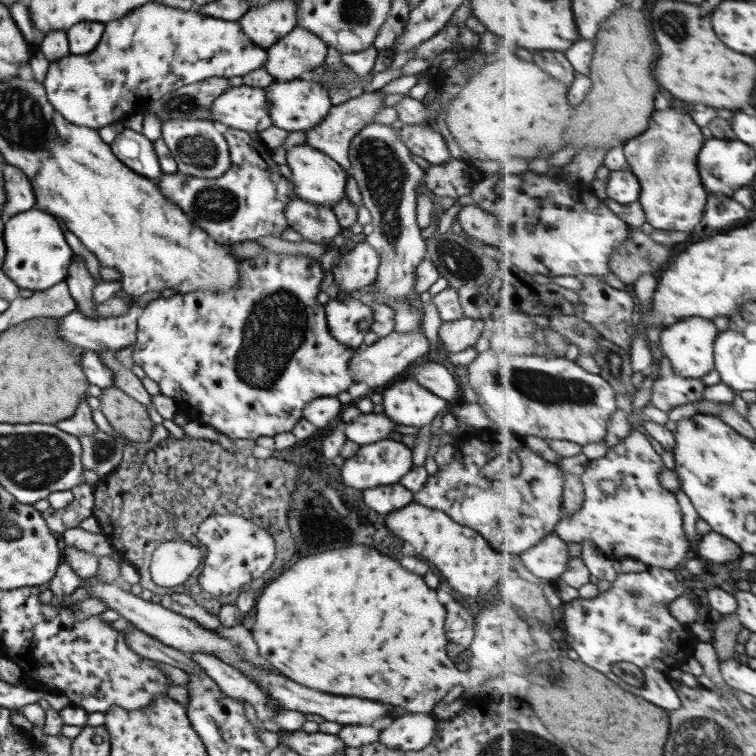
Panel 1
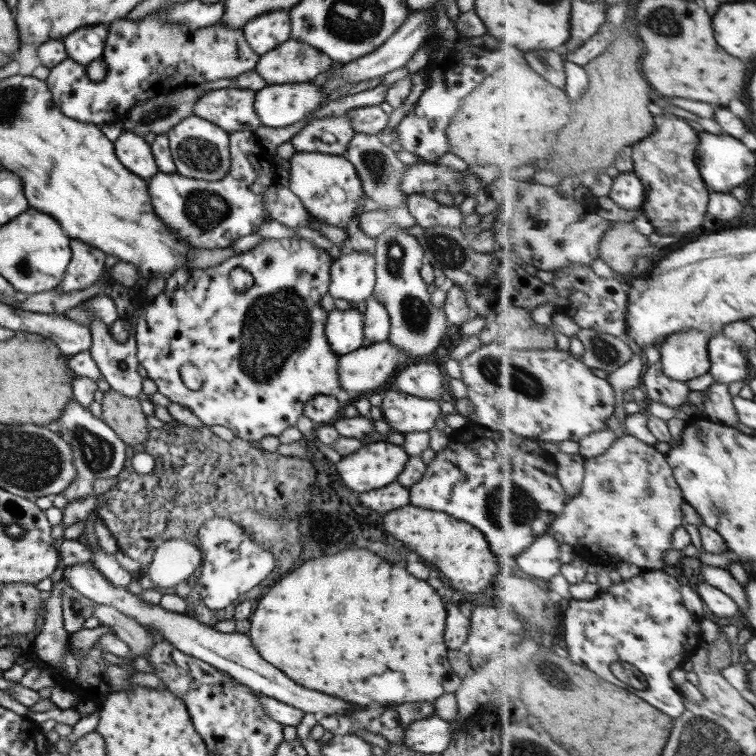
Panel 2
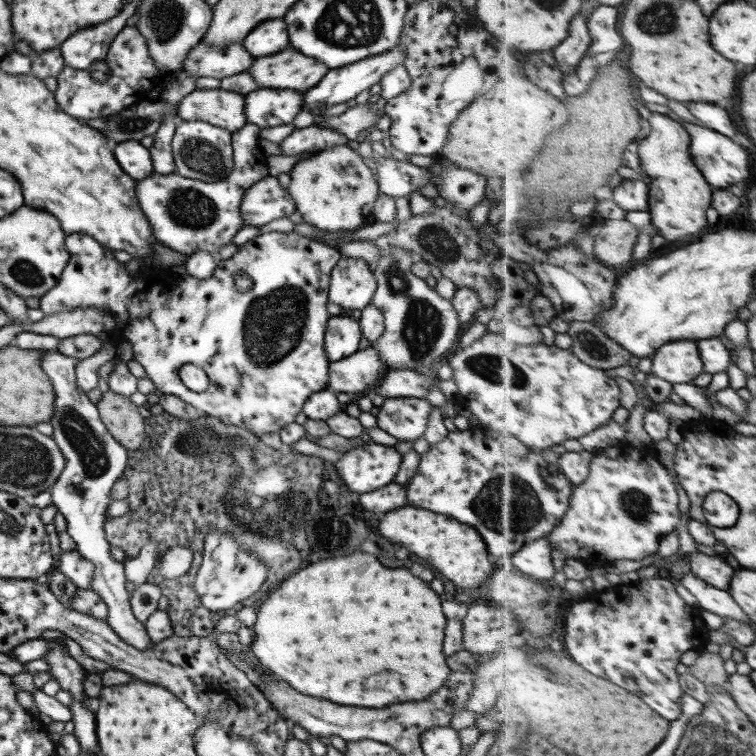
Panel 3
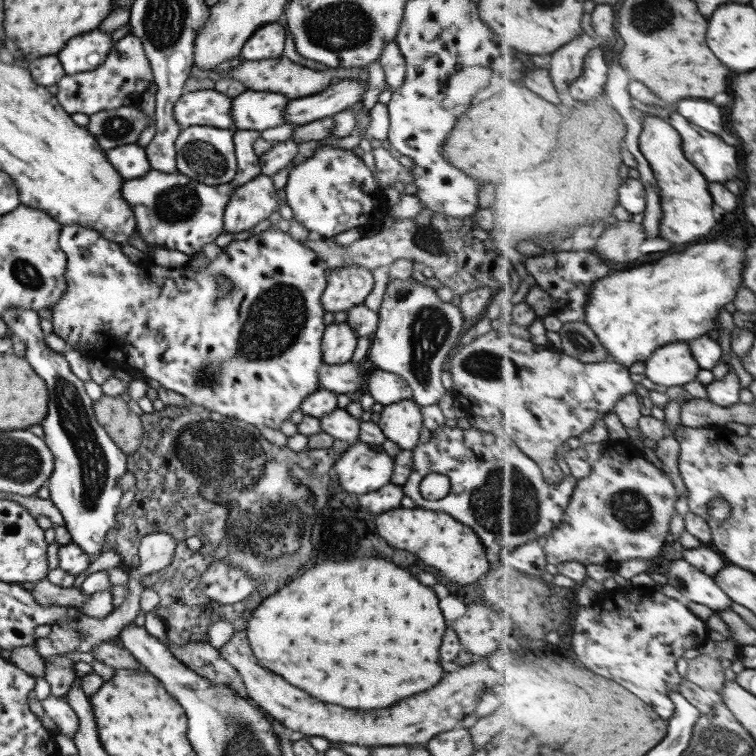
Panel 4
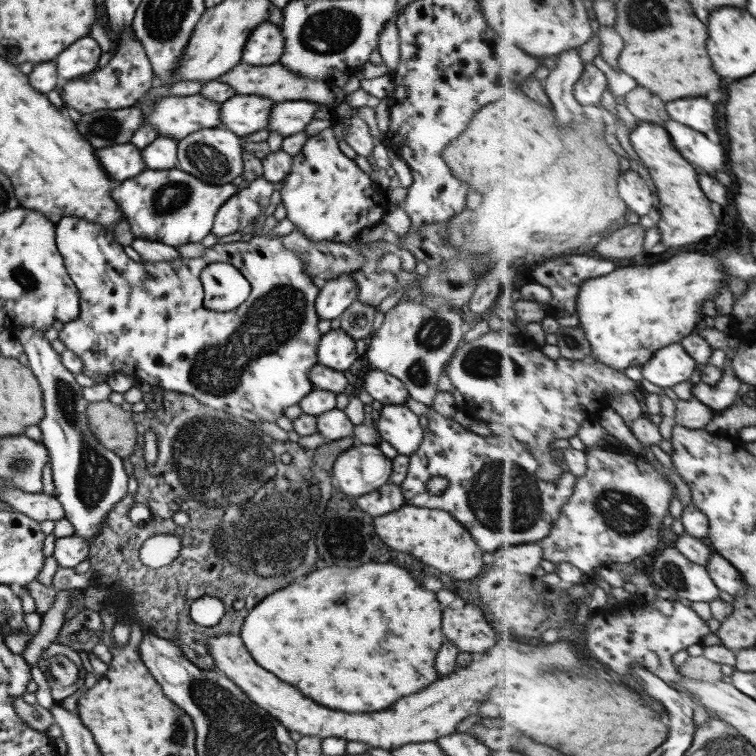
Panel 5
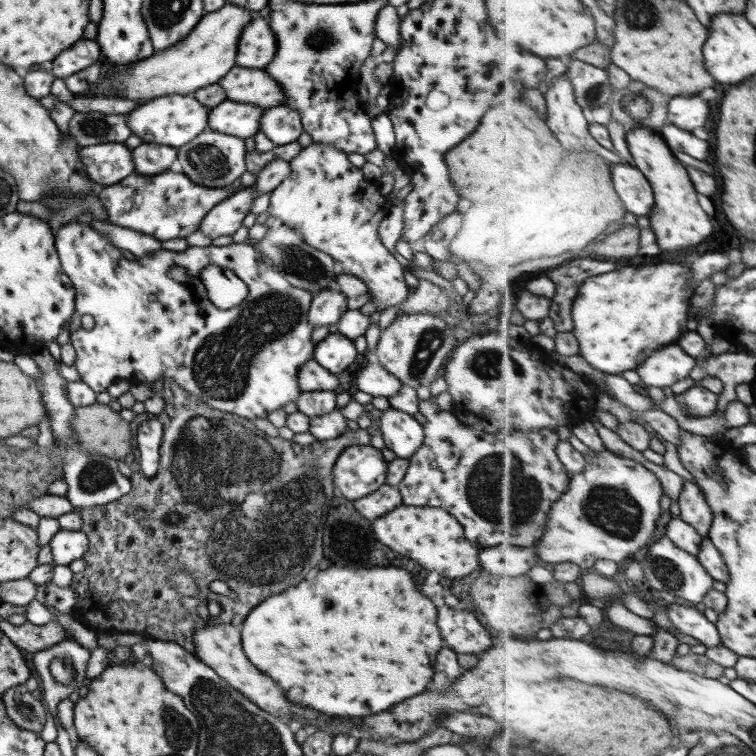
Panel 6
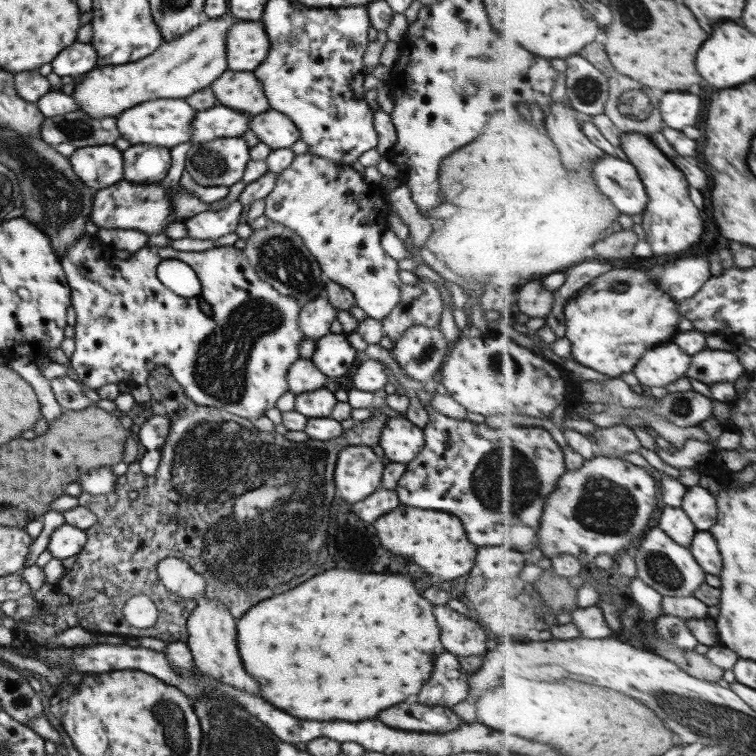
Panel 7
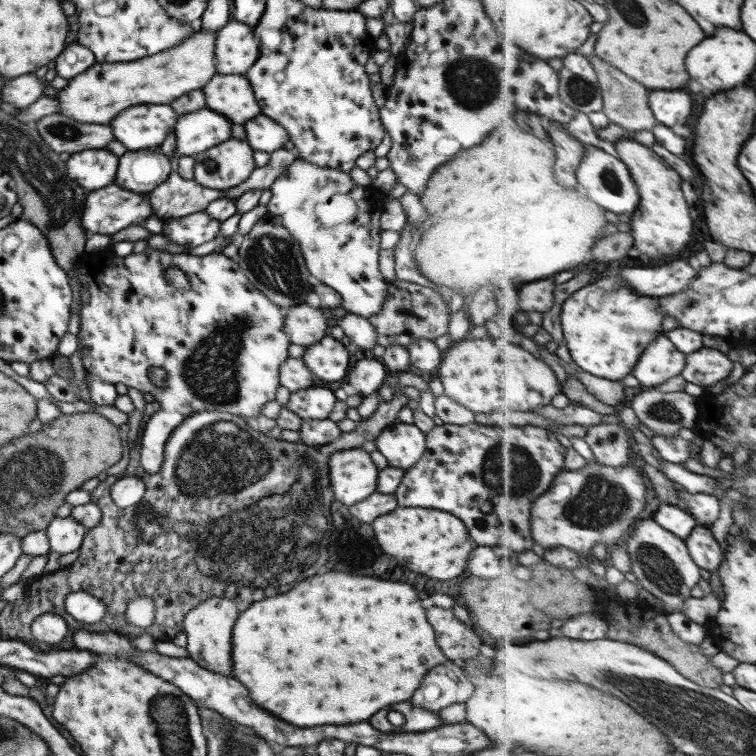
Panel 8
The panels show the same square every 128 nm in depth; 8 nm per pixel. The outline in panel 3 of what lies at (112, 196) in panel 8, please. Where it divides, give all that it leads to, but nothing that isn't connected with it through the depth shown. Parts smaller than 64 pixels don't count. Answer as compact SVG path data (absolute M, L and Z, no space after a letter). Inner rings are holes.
M246 122L240 129L230 133L234 168L223 181L207 183L183 178L174 173L167 175L153 173L136 182L134 186L136 200L141 212L145 214L145 218L149 222L149 231L154 243L167 246L167 248L185 255L193 254L196 250L217 252L221 246L230 243L233 235L243 228L238 206L245 190L255 182L261 181L261 178L268 176L266 156L258 144L259 130L258 126Z

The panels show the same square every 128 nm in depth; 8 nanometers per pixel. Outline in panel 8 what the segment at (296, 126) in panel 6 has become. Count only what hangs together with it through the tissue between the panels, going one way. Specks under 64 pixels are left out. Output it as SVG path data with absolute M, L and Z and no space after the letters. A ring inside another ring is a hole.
M261 112L256 117L244 122L242 126L245 130L244 141L249 144L252 150L270 153L283 148L284 142L289 140L285 128Z

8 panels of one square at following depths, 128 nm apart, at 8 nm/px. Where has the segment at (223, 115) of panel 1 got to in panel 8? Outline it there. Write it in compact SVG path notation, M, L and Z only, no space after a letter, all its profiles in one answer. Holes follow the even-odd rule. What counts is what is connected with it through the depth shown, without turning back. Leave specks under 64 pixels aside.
M170 104L131 106L113 118L111 132L127 150L157 149L167 133L174 132L177 118Z

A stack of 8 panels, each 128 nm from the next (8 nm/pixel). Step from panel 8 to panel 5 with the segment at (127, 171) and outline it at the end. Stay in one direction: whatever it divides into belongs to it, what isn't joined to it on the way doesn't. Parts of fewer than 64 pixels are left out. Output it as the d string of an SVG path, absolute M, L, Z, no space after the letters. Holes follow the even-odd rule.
M156 136L155 139L141 150L141 161L148 170L173 169L176 159L176 141L167 136Z

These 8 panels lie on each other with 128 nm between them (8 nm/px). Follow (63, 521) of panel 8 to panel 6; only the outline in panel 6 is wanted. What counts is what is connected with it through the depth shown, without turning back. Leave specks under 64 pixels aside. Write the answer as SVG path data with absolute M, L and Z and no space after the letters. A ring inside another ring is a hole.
M59 529L48 542L55 565L68 565L82 558L87 551L88 540L83 531Z

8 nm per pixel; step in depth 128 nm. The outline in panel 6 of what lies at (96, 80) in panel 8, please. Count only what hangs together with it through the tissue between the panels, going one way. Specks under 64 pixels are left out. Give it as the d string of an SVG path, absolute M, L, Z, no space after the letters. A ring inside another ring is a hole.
M226 2L213 12L204 13L197 24L180 41L162 51L155 51L151 56L129 65L129 70L123 69L117 81L109 88L114 98L147 102L157 97L180 94L189 95L199 88L215 84L235 65L237 39L241 29L256 16L245 8L233 6Z

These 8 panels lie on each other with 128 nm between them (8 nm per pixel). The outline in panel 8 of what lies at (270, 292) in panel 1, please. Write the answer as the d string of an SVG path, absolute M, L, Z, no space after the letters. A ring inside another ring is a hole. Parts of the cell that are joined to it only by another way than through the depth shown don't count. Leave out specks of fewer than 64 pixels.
M146 247L141 254L130 253L124 257L111 256L106 259L99 257L98 261L93 264L86 264L87 278L91 280L87 284L87 294L89 300L87 304L83 304L79 311L79 331L77 339L80 340L83 348L81 348L81 361L85 376L99 377L101 381L117 384L125 384L129 388L135 388L141 392L149 392L151 398L157 398L160 409L150 416L149 420L143 428L141 434L141 447L139 450L139 469L142 473L155 474L162 463L162 454L164 445L171 434L171 431L178 426L183 418L187 418L193 412L220 410L237 416L246 416L256 418L261 412L261 407L265 403L275 398L275 391L279 386L279 368L281 363L287 359L287 347L289 346L289 336L283 331L283 308L279 308L267 300L247 278L234 258L224 256L221 252L210 252L203 256L195 256L189 253L169 253L161 252L161 250ZM169 266L177 266L179 270L185 272L187 276L187 287L185 289L177 289L173 285L169 285L165 281L165 270ZM157 366L161 370L165 370L165 387L157 387L153 385L147 377L147 368Z

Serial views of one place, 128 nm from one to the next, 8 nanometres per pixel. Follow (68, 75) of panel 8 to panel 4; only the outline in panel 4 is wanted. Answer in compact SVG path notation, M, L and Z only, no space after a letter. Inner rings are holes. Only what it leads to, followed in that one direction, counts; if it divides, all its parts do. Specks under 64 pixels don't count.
M99 28L71 38L57 54L64 74L77 74L97 68L111 48L111 36Z

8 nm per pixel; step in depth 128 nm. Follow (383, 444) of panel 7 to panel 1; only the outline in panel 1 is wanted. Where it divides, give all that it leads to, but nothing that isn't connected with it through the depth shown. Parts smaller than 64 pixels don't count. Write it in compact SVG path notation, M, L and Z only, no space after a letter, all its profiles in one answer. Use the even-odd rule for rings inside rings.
M409 375L381 391L382 412L395 425L427 426L437 414L448 409L449 402L421 388Z

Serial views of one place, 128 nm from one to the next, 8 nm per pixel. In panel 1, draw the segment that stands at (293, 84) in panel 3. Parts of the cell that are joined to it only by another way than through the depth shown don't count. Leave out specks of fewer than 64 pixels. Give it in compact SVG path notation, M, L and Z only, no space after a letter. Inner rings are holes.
M293 27L283 38L266 49L262 68L274 80L301 79L307 72L321 66L325 60L326 46L315 34Z

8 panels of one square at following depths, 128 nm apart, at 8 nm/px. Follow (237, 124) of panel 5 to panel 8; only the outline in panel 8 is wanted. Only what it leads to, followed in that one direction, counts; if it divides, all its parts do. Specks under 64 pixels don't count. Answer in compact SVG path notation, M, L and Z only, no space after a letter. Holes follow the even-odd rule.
M207 108L182 114L174 128L175 158L193 157L229 140L231 125L227 118Z

